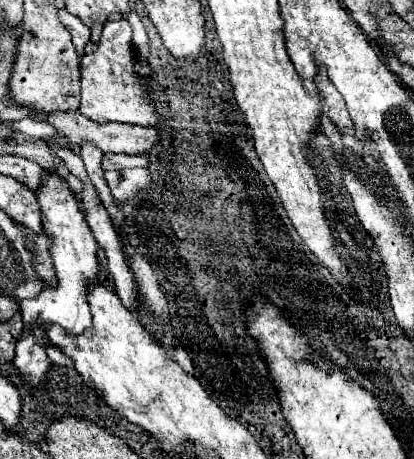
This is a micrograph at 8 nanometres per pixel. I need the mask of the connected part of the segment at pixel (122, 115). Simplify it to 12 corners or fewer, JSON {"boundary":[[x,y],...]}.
{"boundary":[[107,22],[81,58],[81,112],[97,124],[155,126],[133,30]]}

